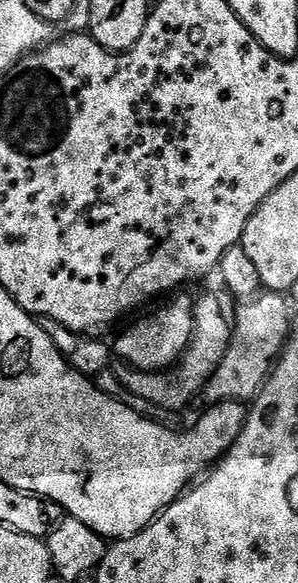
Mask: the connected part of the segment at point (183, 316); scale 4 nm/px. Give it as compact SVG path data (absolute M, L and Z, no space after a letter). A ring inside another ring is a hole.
M173 297L169 301L173 301L169 306L154 311L149 318L134 323L129 330L121 329L120 339L117 340L116 346L114 342L115 357L129 362L127 365L137 370L164 372L175 367L184 357L194 329L193 299L180 297Z

